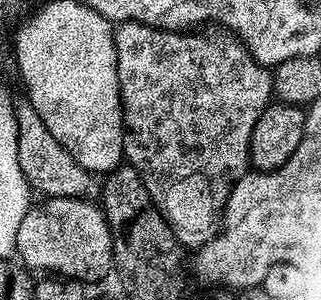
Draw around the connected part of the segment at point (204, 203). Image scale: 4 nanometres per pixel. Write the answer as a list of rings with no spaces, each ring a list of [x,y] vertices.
[[[128,21],[116,28],[113,40],[117,50],[117,76],[121,86],[121,112],[125,118],[124,158],[140,172],[142,179],[149,187],[149,192],[153,195],[153,202],[161,208],[165,220],[173,228],[179,242],[186,248],[196,248],[212,238],[218,230],[221,212],[225,210],[225,202],[231,193],[233,184],[250,170],[251,133],[255,129],[255,121],[259,121],[259,117],[274,98],[273,76],[270,68],[264,67],[259,61],[255,61],[255,57],[251,57],[251,53],[245,48],[244,43],[232,31],[220,25],[213,25],[208,29],[168,31],[162,27],[152,27],[147,23]]]

